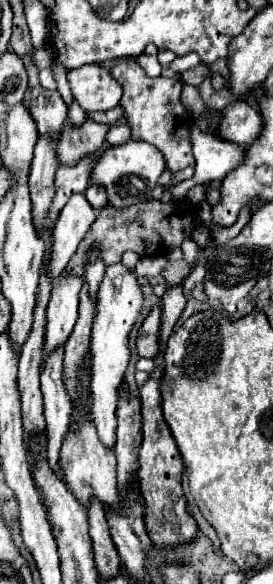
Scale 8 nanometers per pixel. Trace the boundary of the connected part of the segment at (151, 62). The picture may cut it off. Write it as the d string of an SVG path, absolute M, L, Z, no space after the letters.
M145 53L137 57L137 63L143 67L143 71L149 75L149 77L159 77L161 73L161 65L157 61L157 57L147 57Z

